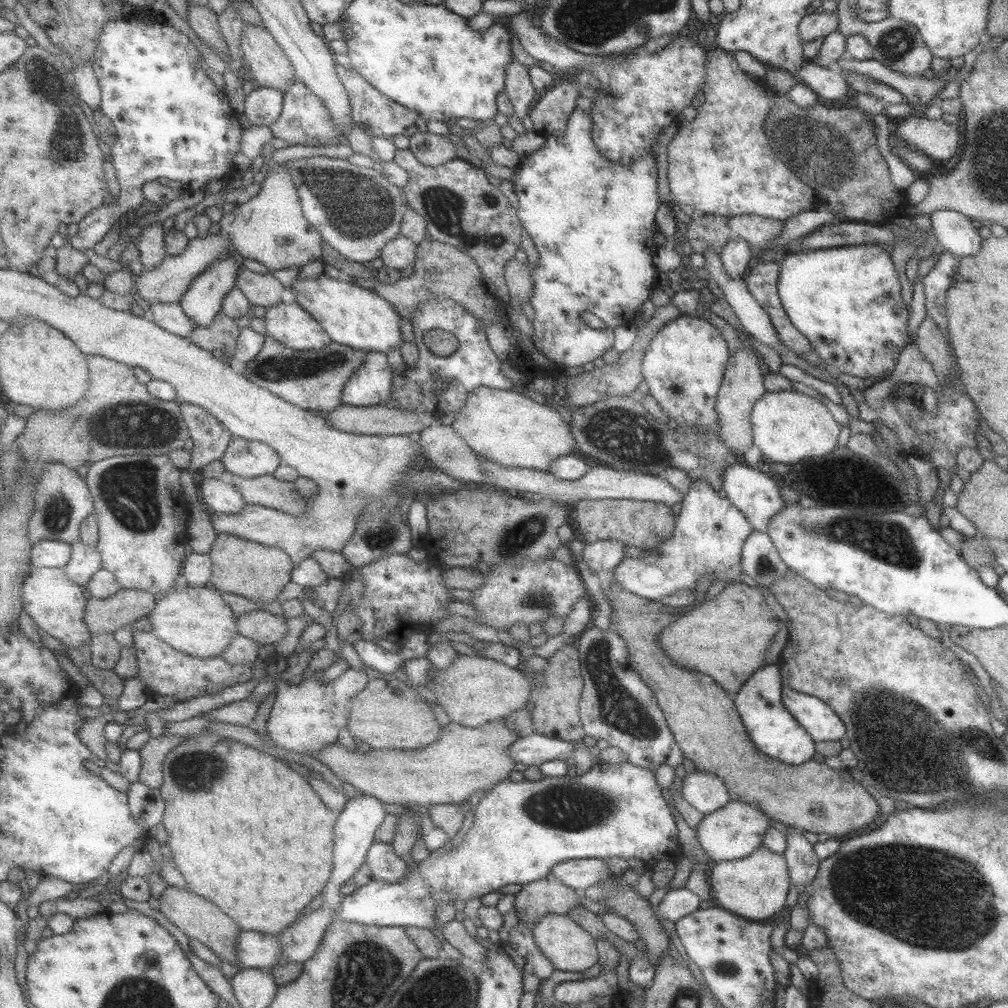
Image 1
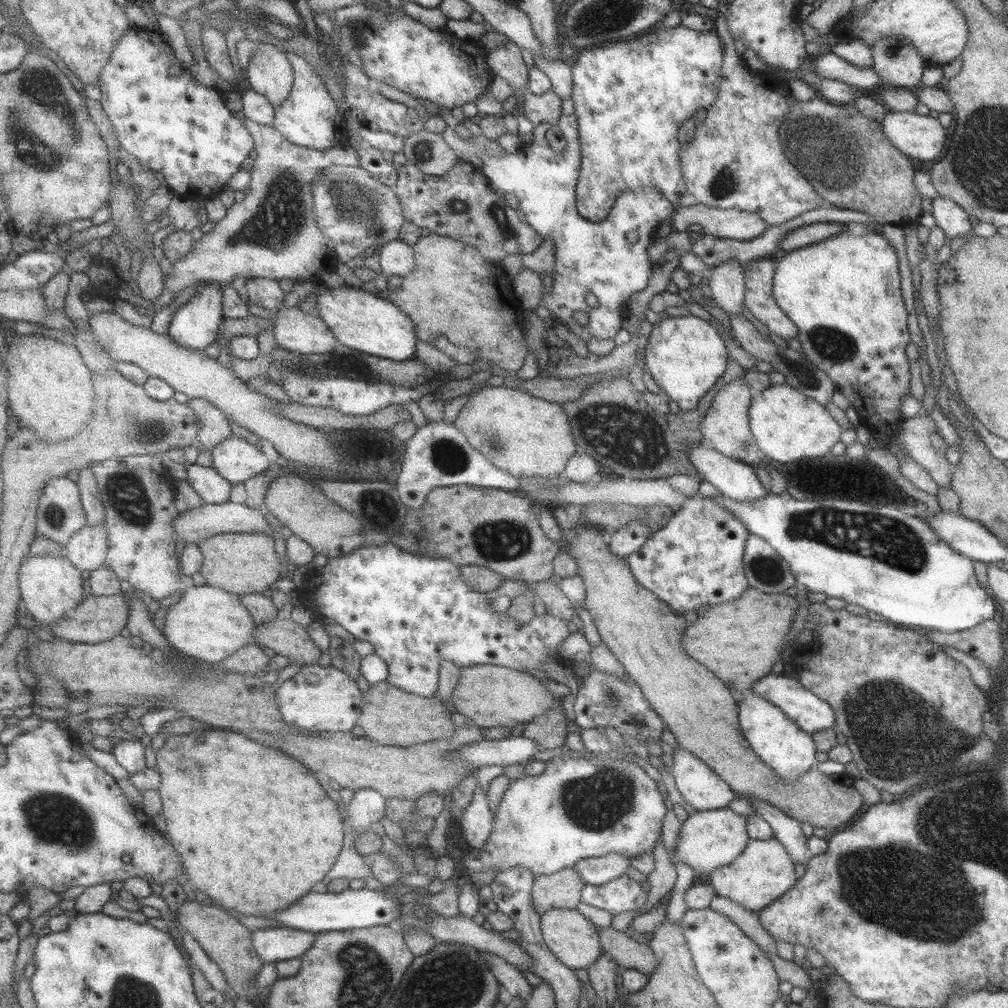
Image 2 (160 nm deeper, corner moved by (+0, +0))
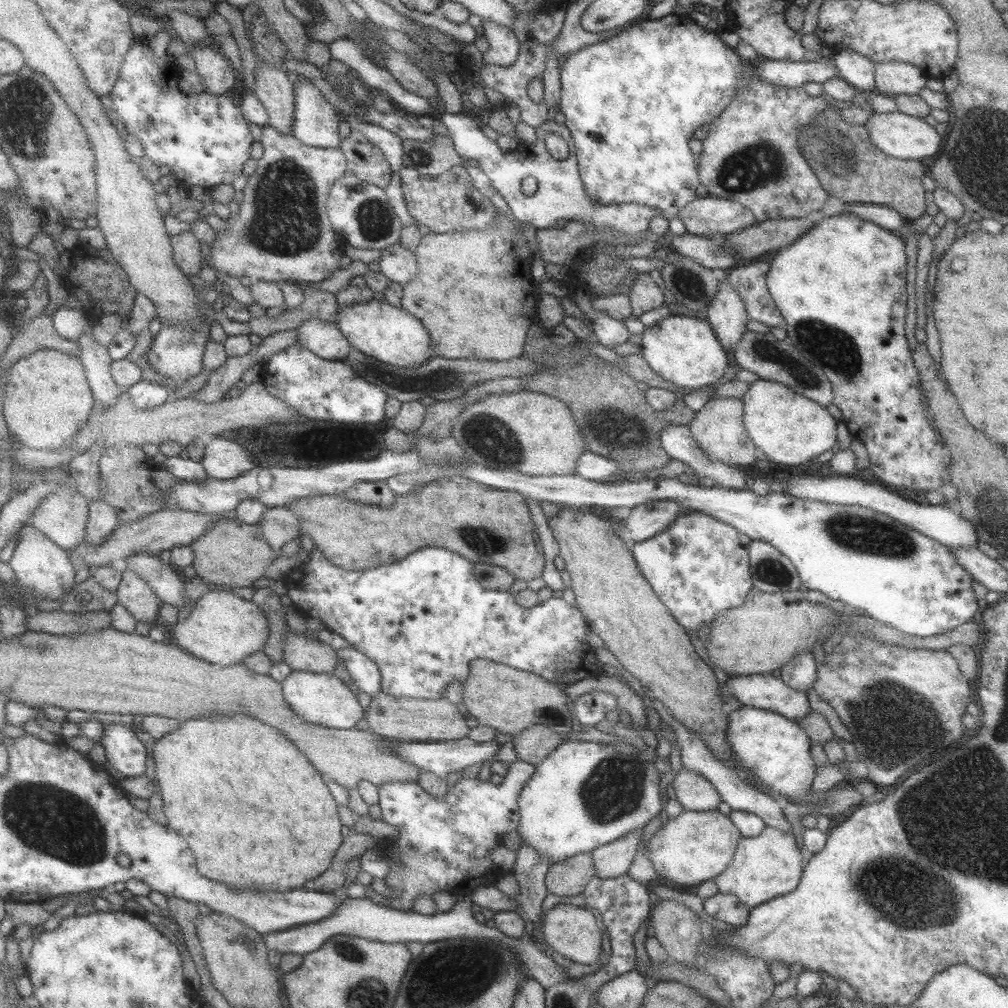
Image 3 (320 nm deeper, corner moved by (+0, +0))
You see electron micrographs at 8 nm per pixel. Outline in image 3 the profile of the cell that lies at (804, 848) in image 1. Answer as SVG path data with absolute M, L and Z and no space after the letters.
M661 711L661 720L667 726L670 726L674 732L674 736L676 738L676 744L678 745L678 750L680 754L680 763L682 764L682 768L686 768L691 772L696 772L699 776L702 776L705 780L710 782L710 785L719 793L719 797L721 798L721 802L727 804L730 810L740 810L745 811L755 816L758 816L765 825L782 830L787 831L792 834L792 828L788 823L788 820L785 820L785 817L782 813L782 802L775 800L775 798L771 797L767 792L763 792L755 787L753 787L749 782L743 779L739 774L737 774L731 767L724 765L711 751L710 748L706 745L706 742L699 738L694 732L691 732L686 726L683 726L677 719L674 719L671 715L667 714L667 712Z

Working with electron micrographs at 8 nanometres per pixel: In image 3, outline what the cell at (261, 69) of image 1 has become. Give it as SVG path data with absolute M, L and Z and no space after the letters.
M257 63L254 92L269 112L271 125L287 136L294 135L296 85L289 80L287 70Z

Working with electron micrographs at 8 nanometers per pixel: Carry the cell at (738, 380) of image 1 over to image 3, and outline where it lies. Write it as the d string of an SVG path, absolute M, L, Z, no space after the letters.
M710 398L704 407L694 412L693 418L688 422L693 440L698 448L704 451L709 460L727 462L735 466L745 466L753 463L760 453L746 433L742 423L742 402L736 398Z

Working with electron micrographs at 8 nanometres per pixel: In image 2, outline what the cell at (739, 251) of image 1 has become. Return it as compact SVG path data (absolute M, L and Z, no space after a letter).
M728 260L711 268L708 286L710 298L725 314L741 315L744 307L743 267L736 260Z

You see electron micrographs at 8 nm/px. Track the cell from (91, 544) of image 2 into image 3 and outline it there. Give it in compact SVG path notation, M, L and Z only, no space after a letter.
M106 500L91 502L85 542L101 546L103 541L107 540L117 528L120 528L117 516L116 508L112 507Z

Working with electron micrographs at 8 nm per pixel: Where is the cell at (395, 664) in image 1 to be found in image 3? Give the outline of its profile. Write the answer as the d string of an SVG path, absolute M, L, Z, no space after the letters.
M355 647L340 648L338 658L343 659L345 667L347 667L354 681L357 682L363 692L368 693L371 698L380 695L383 691L382 673L377 662Z

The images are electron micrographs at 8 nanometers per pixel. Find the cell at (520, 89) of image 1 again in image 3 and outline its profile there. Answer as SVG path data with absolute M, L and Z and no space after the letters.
M482 20L481 28L488 43L488 50L481 56L482 65L511 68L519 56L520 48L514 32L509 27L490 20Z

